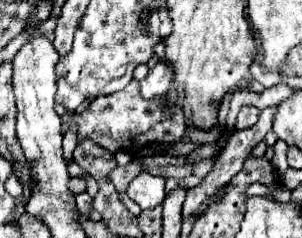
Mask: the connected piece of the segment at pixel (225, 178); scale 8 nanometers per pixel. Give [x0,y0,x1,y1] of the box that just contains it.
[184,107,278,217]

